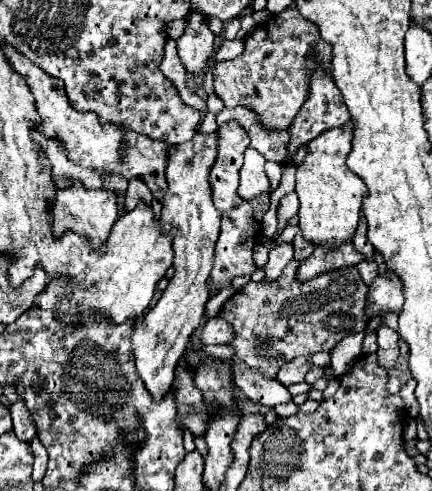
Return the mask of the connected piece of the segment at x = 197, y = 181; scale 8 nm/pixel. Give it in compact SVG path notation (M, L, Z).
M199 132L197 136L193 136L193 140L171 150L171 160L167 168L169 190L163 200L161 224L165 232L177 228L177 234L173 236L175 276L169 280L169 286L165 288L155 308L151 308L151 312L147 312L143 320L137 322L135 332L131 336L137 372L143 378L151 396L155 398L161 398L171 388L177 360L183 356L191 332L201 324L205 302L209 300L207 278L213 264L213 248L219 236L219 220L221 220L221 212L213 206L211 184L209 184L211 168L217 158L217 148L219 148L217 132L213 134Z

